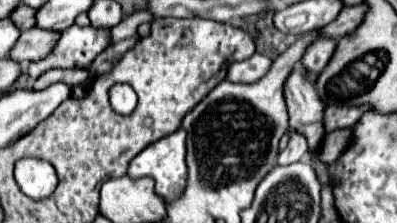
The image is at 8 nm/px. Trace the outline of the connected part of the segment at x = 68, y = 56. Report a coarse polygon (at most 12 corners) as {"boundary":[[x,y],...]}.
{"boundary":[[71,25],[53,53],[27,69],[49,69],[87,67],[109,47],[109,31]]}

